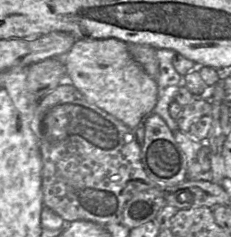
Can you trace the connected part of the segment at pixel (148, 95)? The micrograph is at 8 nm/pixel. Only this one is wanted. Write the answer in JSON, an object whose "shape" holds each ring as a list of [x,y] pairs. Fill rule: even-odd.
{"shape":[[[79,39],[63,58],[66,81],[86,99],[135,130],[153,113],[157,83],[131,56],[128,44],[116,39]]]}

